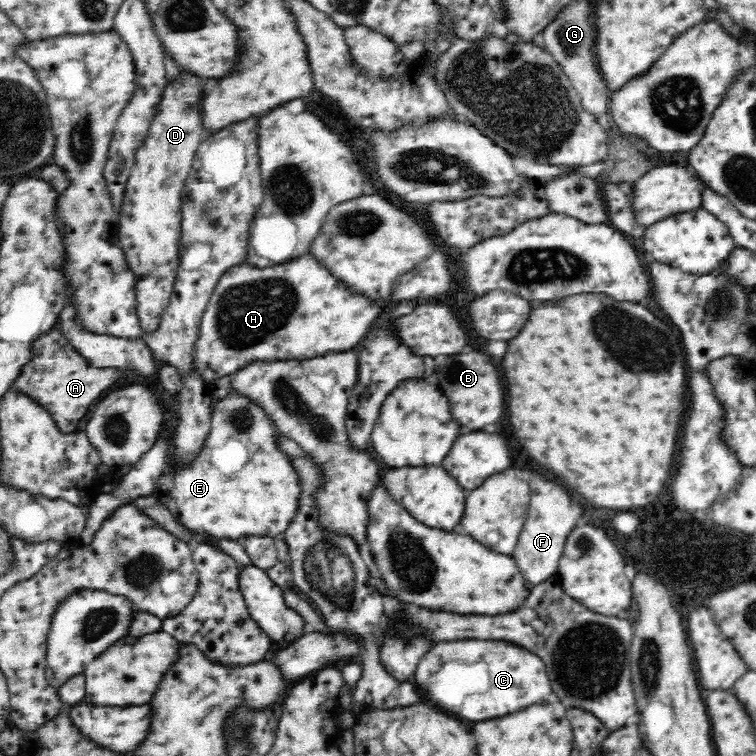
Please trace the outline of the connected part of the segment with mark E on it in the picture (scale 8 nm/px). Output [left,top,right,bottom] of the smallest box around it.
[153,387,308,541]

